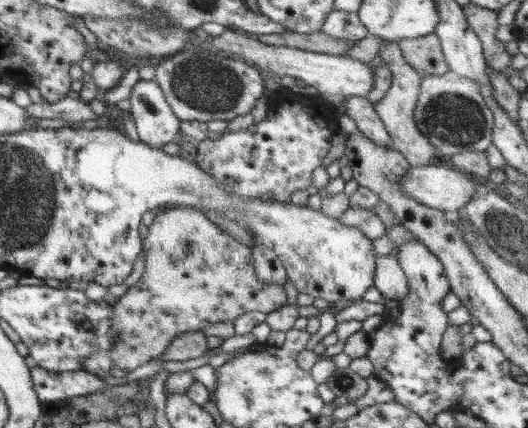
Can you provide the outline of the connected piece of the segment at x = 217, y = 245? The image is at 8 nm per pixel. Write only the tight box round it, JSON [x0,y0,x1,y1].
[107,206,286,373]

